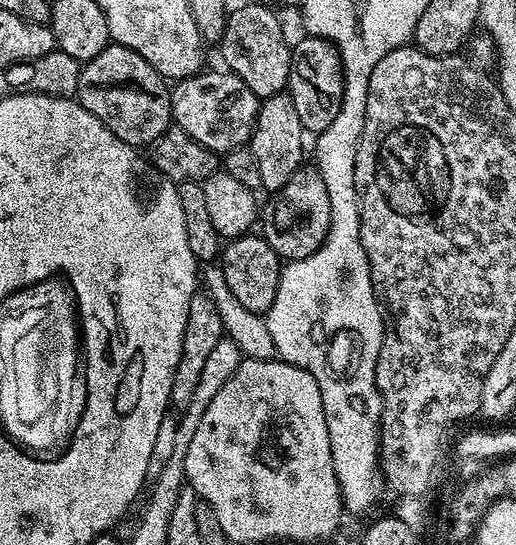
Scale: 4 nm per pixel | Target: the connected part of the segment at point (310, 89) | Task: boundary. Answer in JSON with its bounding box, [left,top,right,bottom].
[286,35,343,135]

